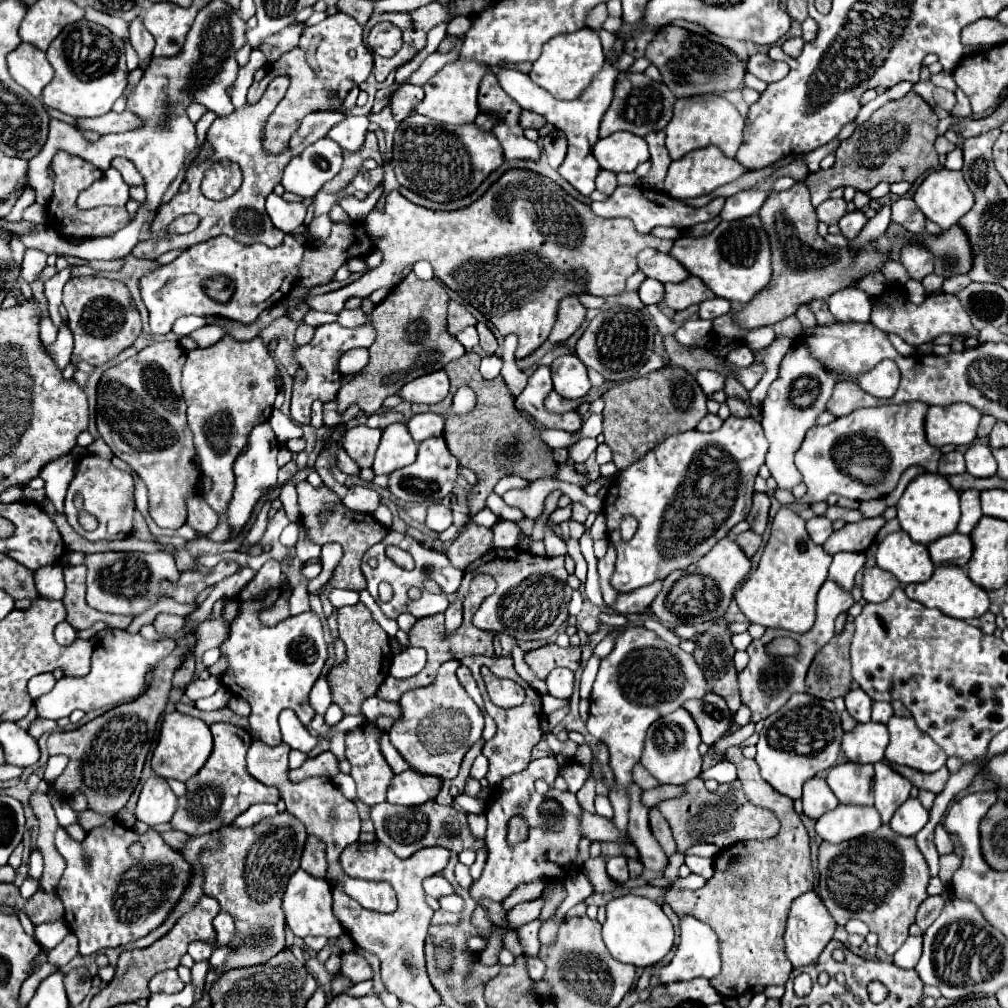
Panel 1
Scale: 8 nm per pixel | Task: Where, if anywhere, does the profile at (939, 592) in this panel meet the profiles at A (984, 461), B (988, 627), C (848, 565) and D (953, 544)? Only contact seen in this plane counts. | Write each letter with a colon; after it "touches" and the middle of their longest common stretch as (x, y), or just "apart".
A: apart
B: touches (978, 617)
C: apart
D: touches (951, 564)

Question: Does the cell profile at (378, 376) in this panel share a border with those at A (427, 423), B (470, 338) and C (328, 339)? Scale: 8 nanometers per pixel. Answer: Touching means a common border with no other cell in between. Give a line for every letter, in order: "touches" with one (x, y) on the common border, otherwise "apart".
A: apart
B: touches (461, 343)
C: touches (375, 330)

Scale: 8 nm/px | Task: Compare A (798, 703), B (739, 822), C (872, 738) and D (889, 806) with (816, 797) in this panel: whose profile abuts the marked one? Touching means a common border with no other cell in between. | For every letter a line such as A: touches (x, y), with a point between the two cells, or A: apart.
A: touches (804, 784)
B: apart
C: apart
D: apart

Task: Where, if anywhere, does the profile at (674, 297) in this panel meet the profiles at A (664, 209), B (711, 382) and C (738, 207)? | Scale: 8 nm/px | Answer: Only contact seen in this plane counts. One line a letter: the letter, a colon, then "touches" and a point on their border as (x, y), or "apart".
A: apart
B: apart
C: apart

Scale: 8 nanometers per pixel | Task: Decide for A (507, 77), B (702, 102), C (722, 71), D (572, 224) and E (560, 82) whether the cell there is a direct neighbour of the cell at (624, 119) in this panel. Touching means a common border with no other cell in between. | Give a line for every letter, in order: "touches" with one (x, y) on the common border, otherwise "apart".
A: touches (608, 106)
B: touches (672, 115)
C: touches (668, 89)
D: apart
E: apart

